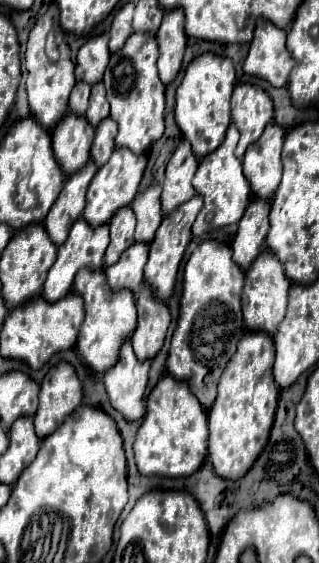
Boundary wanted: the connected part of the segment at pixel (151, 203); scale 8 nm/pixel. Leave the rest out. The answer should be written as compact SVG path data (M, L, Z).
M151 184L147 190L139 192L131 204L135 216L137 216L137 230L135 230L135 240L137 242L151 242L159 222L163 220L163 210L159 202L159 184Z

